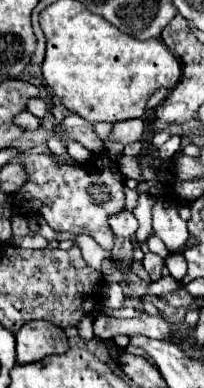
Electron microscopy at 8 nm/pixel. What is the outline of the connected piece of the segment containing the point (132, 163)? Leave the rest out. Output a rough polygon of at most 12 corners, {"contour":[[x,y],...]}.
{"contour":[[122,156],[118,160],[120,172],[134,178],[138,184],[142,178],[142,164],[138,158]]}

